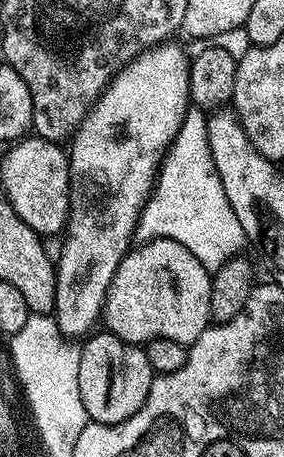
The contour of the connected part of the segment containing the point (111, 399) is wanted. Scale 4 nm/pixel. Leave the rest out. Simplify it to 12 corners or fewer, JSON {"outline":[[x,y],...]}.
{"outline":[[108,331],[81,345],[90,422],[120,425],[155,374],[142,346]]}

